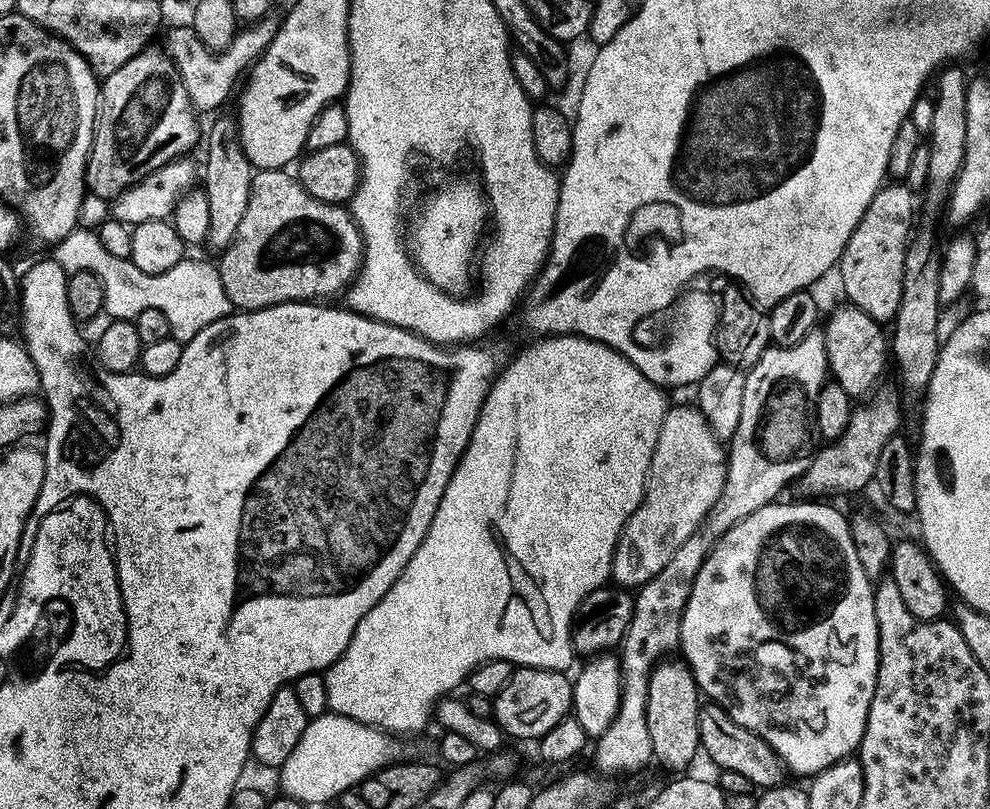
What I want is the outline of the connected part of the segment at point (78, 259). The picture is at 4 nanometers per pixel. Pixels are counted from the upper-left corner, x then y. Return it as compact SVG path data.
M76 227L55 244L54 259L66 273L93 272L100 279L104 291L104 312L110 314L112 320L135 321L142 310L162 310L172 327L171 339L187 342L198 334L198 330L218 322L233 311L222 286L220 269L213 261L211 264L208 260L185 258L162 274L146 274L138 270L131 260L114 258L114 254L109 254L106 246L102 246L95 231L84 227Z

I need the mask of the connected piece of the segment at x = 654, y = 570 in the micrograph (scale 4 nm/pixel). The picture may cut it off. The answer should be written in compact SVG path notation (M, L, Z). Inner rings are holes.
M691 403L669 407L668 415L662 422L662 430L658 434L656 449L648 467L648 483L644 485L644 501L630 514L626 526L616 543L616 553L612 559L612 580L625 590L639 590L643 584L650 582L670 558L674 558L674 550L698 530L704 515L718 502L718 494L722 494L724 485L724 469L726 467L726 448L710 430L706 418L700 409Z

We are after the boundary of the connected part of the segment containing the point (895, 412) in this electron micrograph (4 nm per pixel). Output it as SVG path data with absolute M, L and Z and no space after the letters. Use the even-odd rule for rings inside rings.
M877 387L861 406L853 407L848 429L836 440L825 443L815 453L812 465L804 475L795 481L797 497L812 498L815 492L860 492L871 485L878 470L878 457L882 455L882 446L901 431L900 400L902 396L895 387Z

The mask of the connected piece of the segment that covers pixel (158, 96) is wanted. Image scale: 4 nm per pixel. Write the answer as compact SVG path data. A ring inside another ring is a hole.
M149 46L144 51L139 52L134 58L130 58L130 62L126 62L126 66L122 66L119 70L114 70L114 74L103 77L100 86L100 106L96 113L96 133L92 139L92 153L88 156L88 165L84 171L84 183L87 191L92 192L96 196L101 196L105 202L111 202L116 197L121 196L128 188L133 188L139 180L149 176L154 170L158 170L162 166L166 166L171 160L178 160L189 155L188 151L195 146L196 143L201 143L202 130L200 134L200 124L198 113L192 106L192 99L188 97L188 92L184 88L184 81L181 80L179 72L176 70L176 65L172 63L171 59L163 51L160 52L156 46Z

